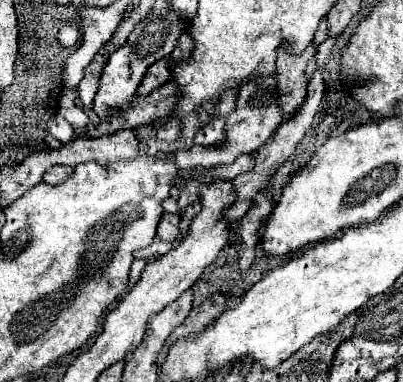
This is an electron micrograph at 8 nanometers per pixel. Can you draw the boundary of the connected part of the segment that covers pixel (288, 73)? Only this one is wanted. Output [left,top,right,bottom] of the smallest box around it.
[276,43,316,119]

